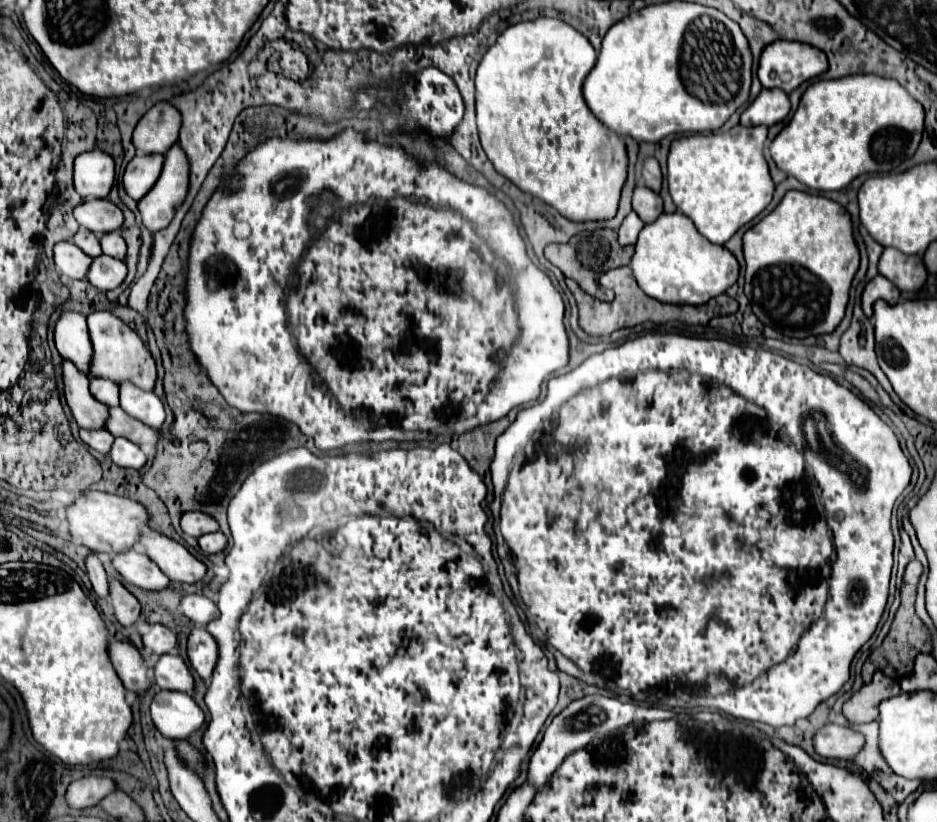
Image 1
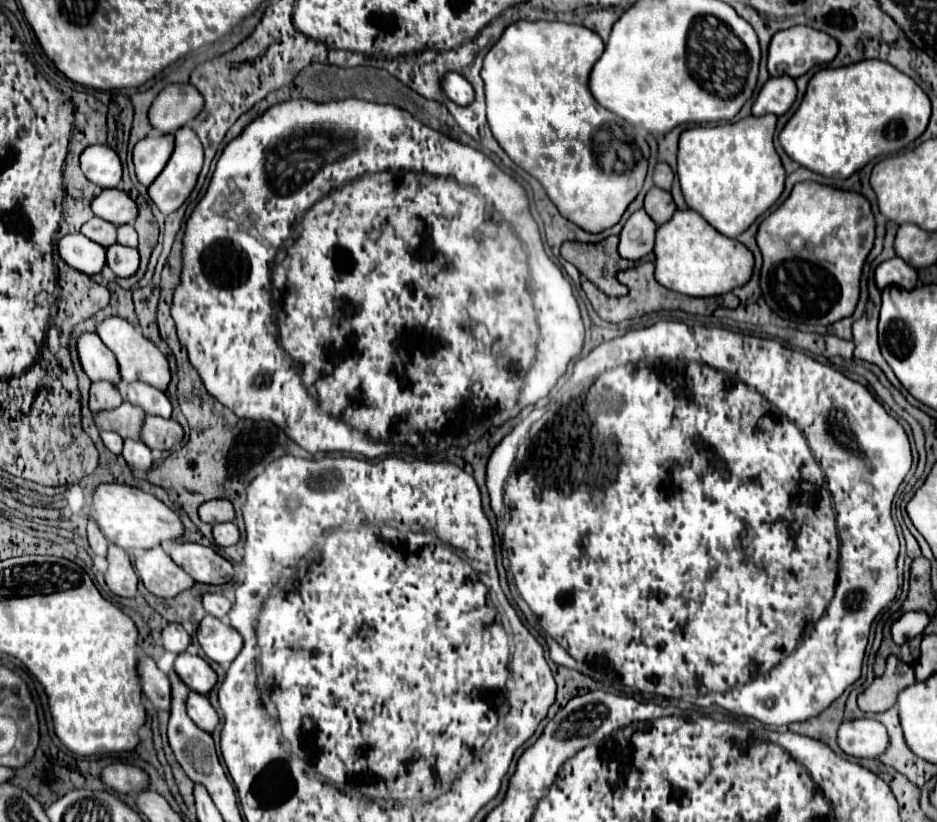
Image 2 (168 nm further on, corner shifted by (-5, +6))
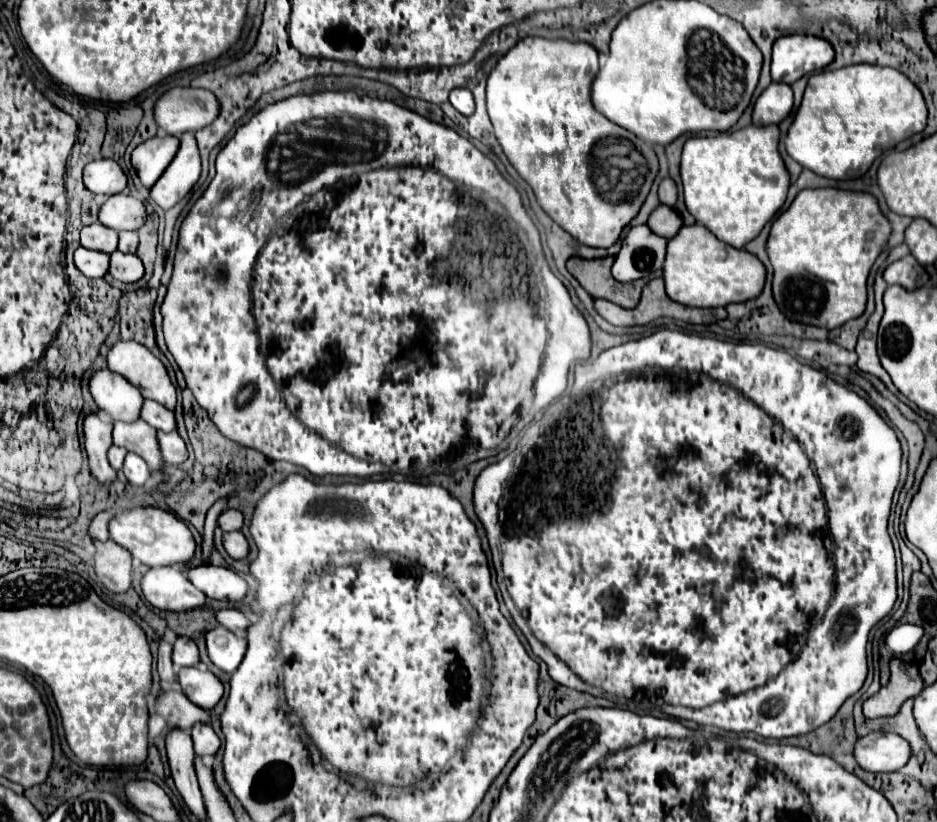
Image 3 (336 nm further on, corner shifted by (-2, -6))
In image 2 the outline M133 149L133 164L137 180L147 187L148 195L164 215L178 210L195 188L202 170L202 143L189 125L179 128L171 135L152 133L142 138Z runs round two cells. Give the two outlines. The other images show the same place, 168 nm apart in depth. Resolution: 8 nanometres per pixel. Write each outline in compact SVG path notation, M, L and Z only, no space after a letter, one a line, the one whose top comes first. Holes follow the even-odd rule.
M189 125L179 128L174 133L174 137L174 151L170 155L164 170L150 184L150 187L147 187L149 197L164 215L172 214L172 212L178 210L190 196L193 188L195 188L196 180L198 180L198 174L202 170L202 160L204 160L202 143L200 143L196 132L193 132Z
M152 133L142 138L133 149L133 164L137 180L145 187L156 180L160 172L164 170L170 155L174 151L175 137Z

